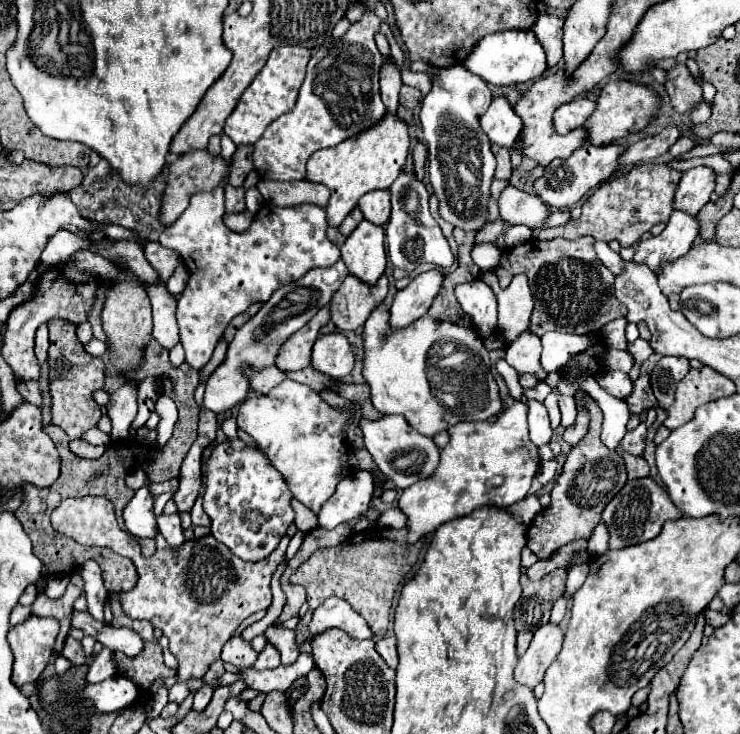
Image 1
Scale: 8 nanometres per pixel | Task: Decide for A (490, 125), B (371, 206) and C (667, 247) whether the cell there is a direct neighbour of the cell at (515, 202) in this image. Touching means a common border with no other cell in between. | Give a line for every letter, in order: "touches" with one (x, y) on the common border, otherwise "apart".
A: apart
B: apart
C: apart

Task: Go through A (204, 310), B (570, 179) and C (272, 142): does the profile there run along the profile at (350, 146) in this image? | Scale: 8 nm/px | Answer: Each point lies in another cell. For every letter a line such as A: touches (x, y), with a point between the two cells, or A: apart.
A: touches (326, 218)
B: apart
C: touches (340, 142)

